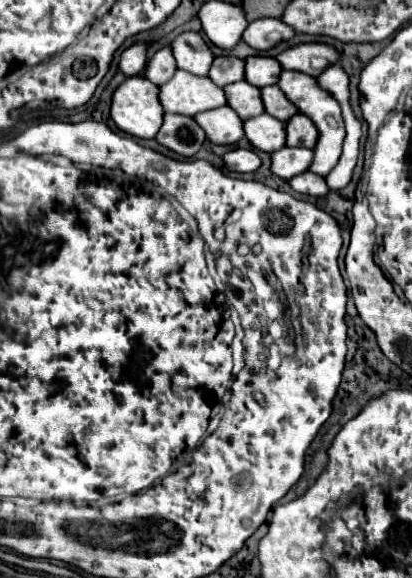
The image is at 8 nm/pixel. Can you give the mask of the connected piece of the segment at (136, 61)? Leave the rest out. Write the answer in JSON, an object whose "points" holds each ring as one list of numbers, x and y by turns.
{"points":[[135,42,127,50,123,50,119,70,127,76,139,74,145,68,145,62,147,62,147,50,149,50,147,42]]}

